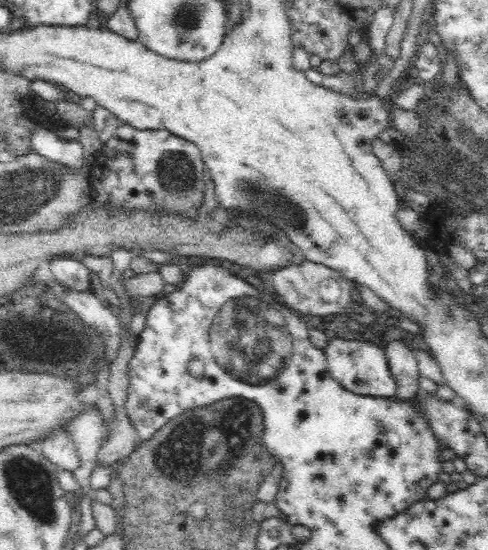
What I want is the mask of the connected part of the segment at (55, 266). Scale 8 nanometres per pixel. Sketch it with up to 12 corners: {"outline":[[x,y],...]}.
{"outline":[[77,256],[49,260],[54,277],[75,290],[89,290],[89,268]]}

